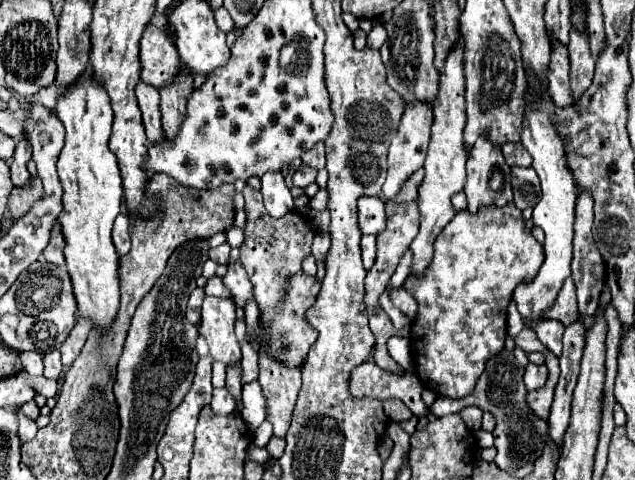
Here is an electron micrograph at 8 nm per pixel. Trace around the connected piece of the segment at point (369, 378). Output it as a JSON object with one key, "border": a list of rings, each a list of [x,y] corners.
{"border":[[[373,360],[351,370],[349,392],[355,398],[399,398],[415,416],[425,416],[429,412],[421,400],[423,386],[413,372],[409,376],[399,376],[379,368]]]}

